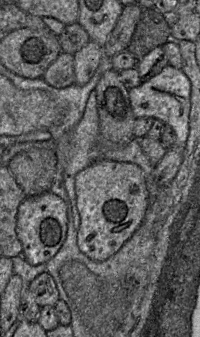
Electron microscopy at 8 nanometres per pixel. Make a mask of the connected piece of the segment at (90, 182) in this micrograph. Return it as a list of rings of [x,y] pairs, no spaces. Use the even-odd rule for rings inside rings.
[[[98,160],[76,175],[75,194],[80,215],[78,247],[90,259],[103,261],[142,224],[149,205],[148,177],[133,163]]]

